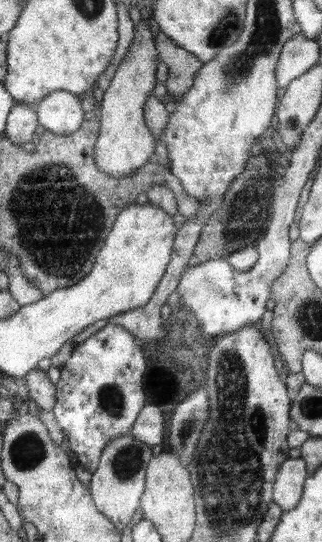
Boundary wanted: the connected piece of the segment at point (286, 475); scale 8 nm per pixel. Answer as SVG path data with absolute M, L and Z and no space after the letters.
M286 459L278 467L278 473L276 473L274 483L272 484L271 501L281 511L290 511L292 507L296 507L306 477L302 459Z

